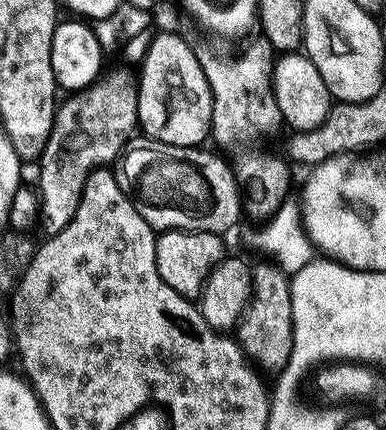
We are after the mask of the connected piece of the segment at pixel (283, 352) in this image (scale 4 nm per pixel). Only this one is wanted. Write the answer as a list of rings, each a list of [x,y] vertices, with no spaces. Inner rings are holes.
[[[276,265],[252,267],[253,296],[235,330],[242,352],[258,371],[277,376],[289,363],[293,351],[293,313],[289,295],[290,279]]]

